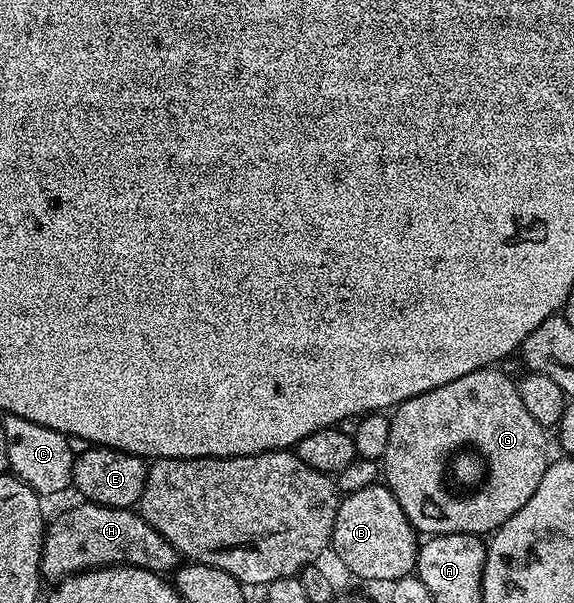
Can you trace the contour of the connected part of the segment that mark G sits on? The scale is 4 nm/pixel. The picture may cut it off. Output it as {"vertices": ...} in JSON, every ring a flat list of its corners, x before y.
{"vertices":[[496,366,480,367,477,371,467,373,463,377,455,377,455,381,447,381,443,385,439,385,435,389,431,389,427,393,419,393,415,397,411,397,407,401,403,401,392,412,389,420,389,428,391,429,391,437,387,437,387,453,383,460,383,479,387,484,390,493,395,497,395,501,399,501,399,505,403,509,403,513,407,513,407,521,413,526,414,531,420,533,425,537,432,537,434,535,454,535,455,533,463,533,464,535,480,535,482,537,488,536,490,533,497,530,506,523,512,515,519,513,519,509,523,509,523,505,527,505,527,501,531,501,531,497,535,493,535,489,539,489,539,481,543,481,543,473,547,466,547,458,545,459,545,435,547,435,546,428,539,425,539,421,535,421,535,417,531,417,531,413,527,413,527,408,523,406,523,400,519,397,519,389,516,382,512,378,504,375]]}

